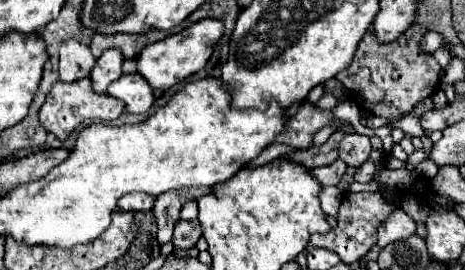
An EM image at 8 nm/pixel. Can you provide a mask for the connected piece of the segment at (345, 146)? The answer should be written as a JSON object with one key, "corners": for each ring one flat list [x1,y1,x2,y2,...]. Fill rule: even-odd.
{"corners":[[347,134,339,144,339,158,353,168,359,168,371,154,371,144,367,136]]}

